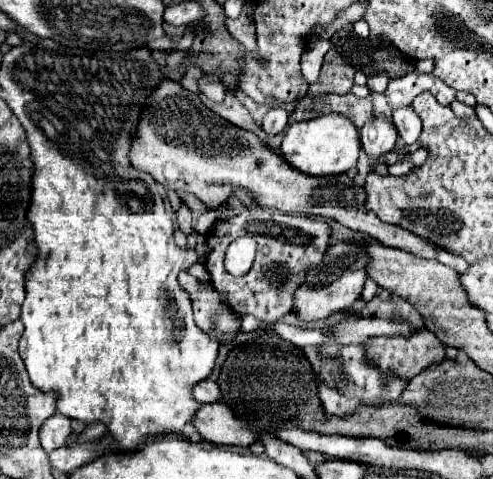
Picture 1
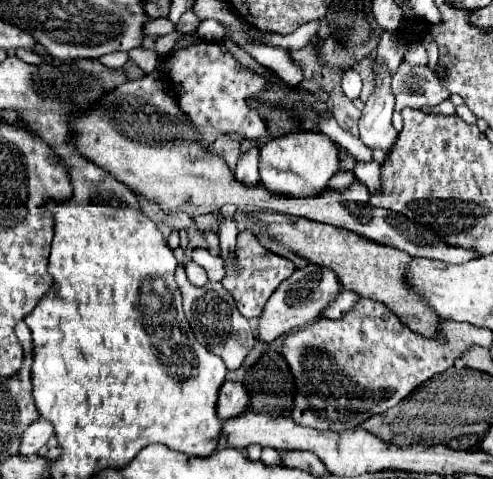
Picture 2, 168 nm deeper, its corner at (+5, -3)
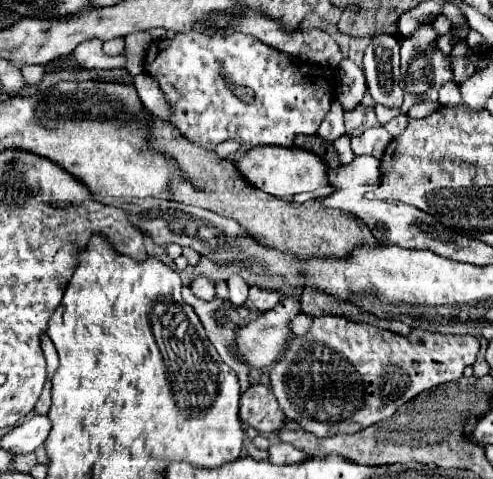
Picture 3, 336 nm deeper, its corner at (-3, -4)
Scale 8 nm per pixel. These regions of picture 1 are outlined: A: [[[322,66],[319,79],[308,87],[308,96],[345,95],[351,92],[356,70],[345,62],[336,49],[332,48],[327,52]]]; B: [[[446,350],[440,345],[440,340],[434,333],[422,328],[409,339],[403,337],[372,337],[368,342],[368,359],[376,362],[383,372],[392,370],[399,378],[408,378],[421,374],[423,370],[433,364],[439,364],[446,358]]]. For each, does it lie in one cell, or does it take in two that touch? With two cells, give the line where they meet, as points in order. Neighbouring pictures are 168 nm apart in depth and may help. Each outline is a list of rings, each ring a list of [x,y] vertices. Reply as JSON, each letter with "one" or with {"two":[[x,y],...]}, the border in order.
{"A":"one","B":"one"}

